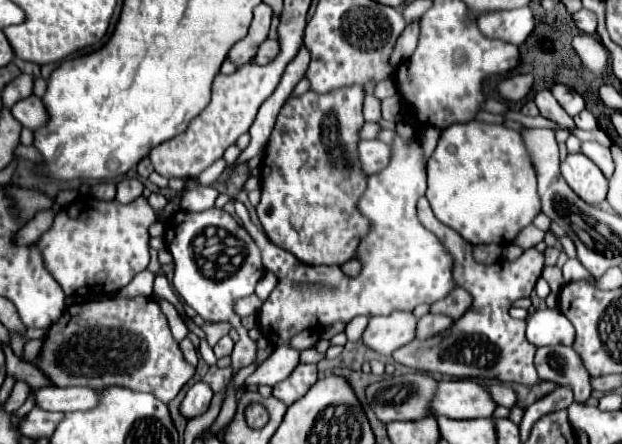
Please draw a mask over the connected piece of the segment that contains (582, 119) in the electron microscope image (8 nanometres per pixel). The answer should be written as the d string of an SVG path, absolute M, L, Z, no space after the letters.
M583 111L583 113L575 115L573 119L575 119L575 125L577 125L579 129L587 129L587 131L597 129L597 119L595 119L589 111Z

